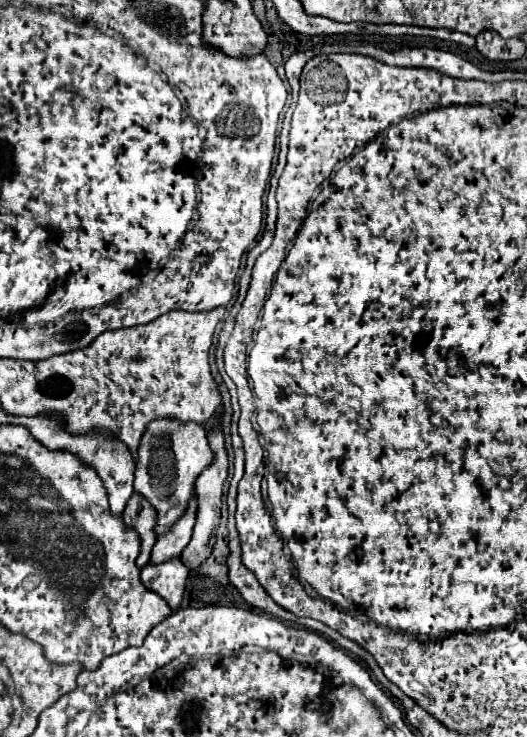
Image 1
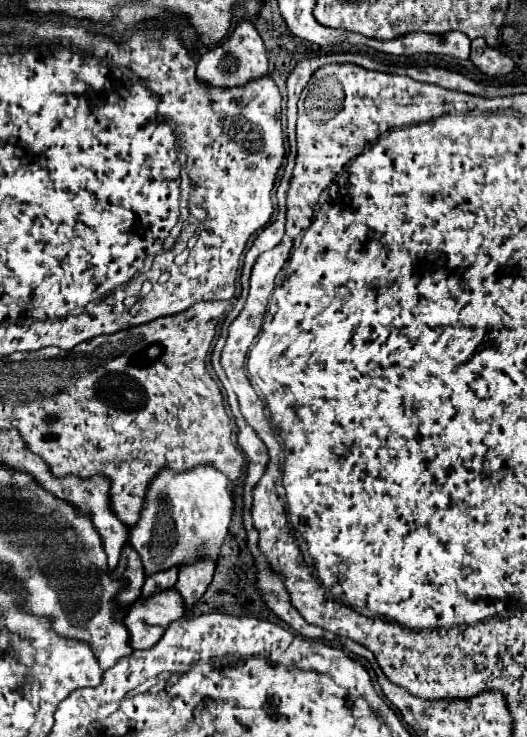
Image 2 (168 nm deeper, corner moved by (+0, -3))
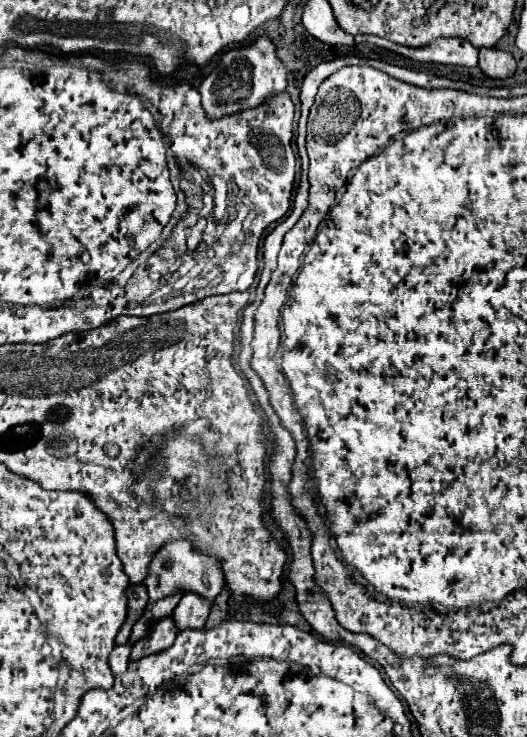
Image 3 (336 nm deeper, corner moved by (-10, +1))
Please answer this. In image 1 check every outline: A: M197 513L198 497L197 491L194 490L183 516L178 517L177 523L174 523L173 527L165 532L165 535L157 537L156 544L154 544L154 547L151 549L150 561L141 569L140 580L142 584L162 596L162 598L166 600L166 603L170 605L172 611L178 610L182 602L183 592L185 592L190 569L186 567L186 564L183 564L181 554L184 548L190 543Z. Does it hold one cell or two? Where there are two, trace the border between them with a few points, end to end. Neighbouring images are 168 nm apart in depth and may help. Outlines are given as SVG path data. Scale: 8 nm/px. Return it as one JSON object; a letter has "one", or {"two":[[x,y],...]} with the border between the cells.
{"A":{"two":[[180,557],[165,559],[159,563],[149,562]]}}

